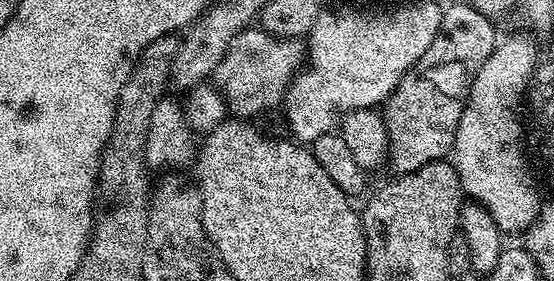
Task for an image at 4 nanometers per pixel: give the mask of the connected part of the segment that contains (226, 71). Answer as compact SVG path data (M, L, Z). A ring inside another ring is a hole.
M252 25L247 30L237 33L221 61L217 65L213 82L220 91L223 92L223 100L227 102L227 110L236 120L251 121L254 115L259 115L262 111L267 111L270 107L275 107L284 102L287 88L291 85L291 80L299 74L305 63L305 47L297 39L279 39L275 35Z

